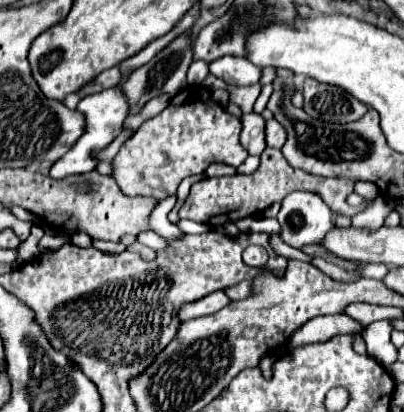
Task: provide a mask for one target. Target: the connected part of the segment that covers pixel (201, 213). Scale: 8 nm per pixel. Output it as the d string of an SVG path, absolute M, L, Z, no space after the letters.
M267 147L261 153L261 165L255 173L251 175L233 175L233 177L217 177L217 179L201 179L197 183L191 185L191 193L185 199L183 207L179 209L181 217L187 219L195 219L199 223L205 225L223 225L227 221L237 221L243 217L249 217L257 211L267 209L271 203L281 201L285 195L289 195L291 191L297 189L307 189L307 191L315 191L323 197L323 201L331 207L333 213L345 213L345 215L355 215L359 211L364 211L371 201L366 201L359 207L349 207L347 205L347 195L353 193L353 185L355 179L345 179L345 177L319 177L319 175L311 175L307 171L295 169L287 163L287 159L283 159L283 153L279 149Z

